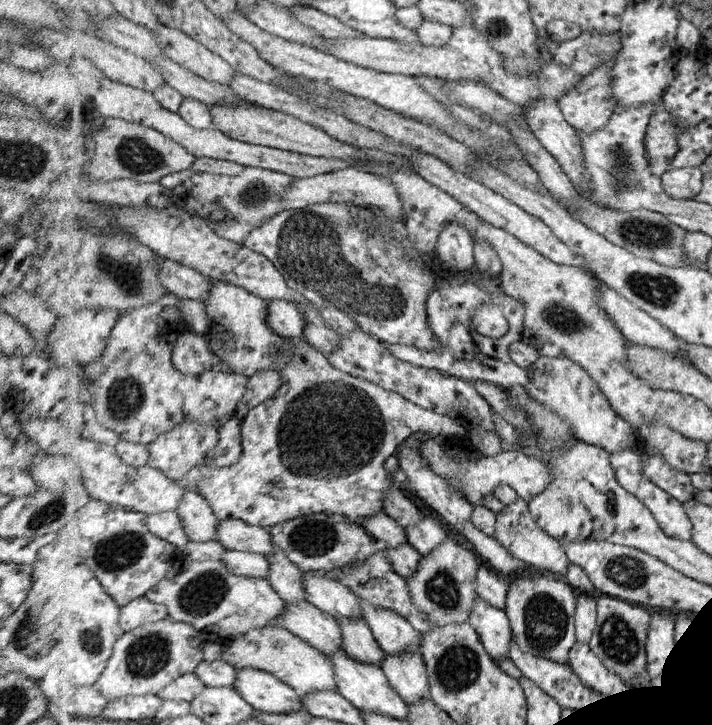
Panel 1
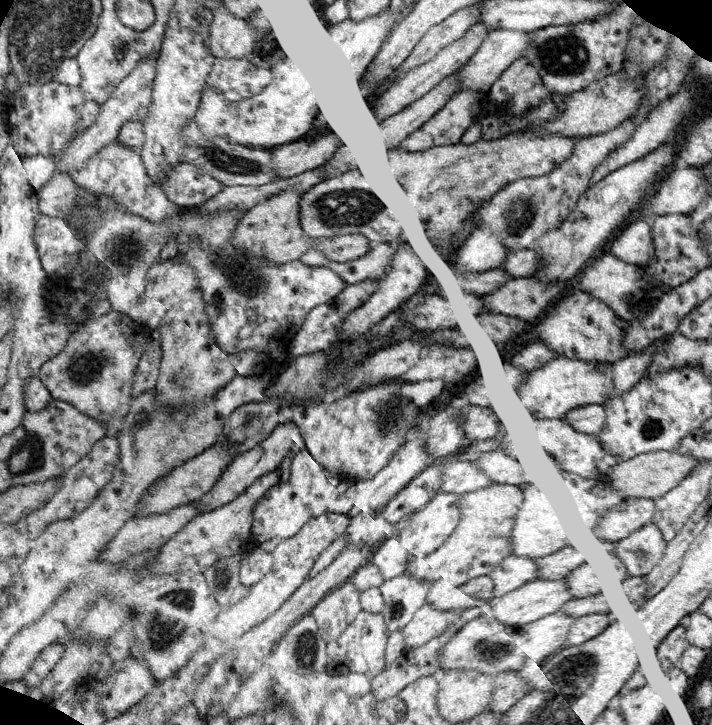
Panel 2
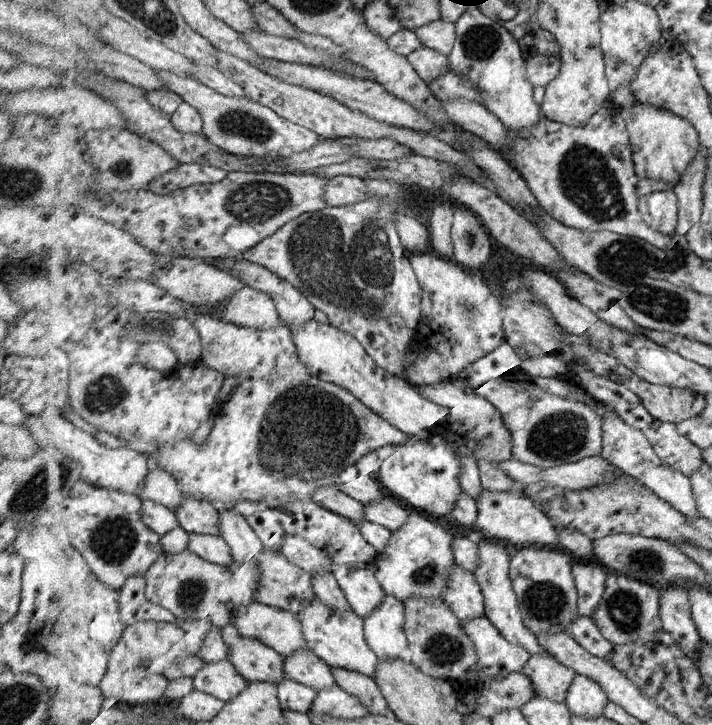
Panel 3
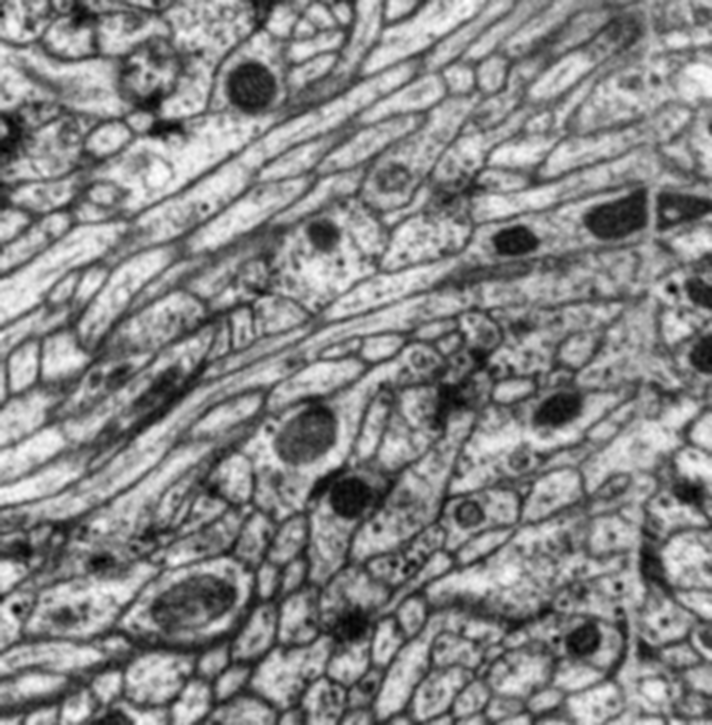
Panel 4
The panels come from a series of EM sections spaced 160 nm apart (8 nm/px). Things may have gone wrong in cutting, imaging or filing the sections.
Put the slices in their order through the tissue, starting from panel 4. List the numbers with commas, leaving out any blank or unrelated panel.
4, 1, 3, 2

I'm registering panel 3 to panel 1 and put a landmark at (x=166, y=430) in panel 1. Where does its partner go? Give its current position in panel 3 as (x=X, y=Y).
(x=144, y=418)

